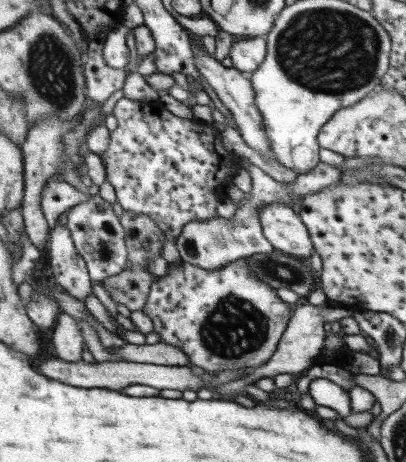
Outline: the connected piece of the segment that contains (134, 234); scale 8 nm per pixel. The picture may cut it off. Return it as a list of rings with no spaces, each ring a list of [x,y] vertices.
[[[126,211],[120,215],[120,222],[126,230],[126,246],[128,246],[128,263],[124,271],[118,275],[110,276],[103,280],[103,288],[109,296],[118,304],[124,304],[130,312],[141,311],[145,309],[149,302],[150,292],[154,284],[155,276],[148,272],[148,264],[162,257],[164,252],[164,240],[168,237],[165,230],[162,229],[152,217],[144,213],[134,213]]]

